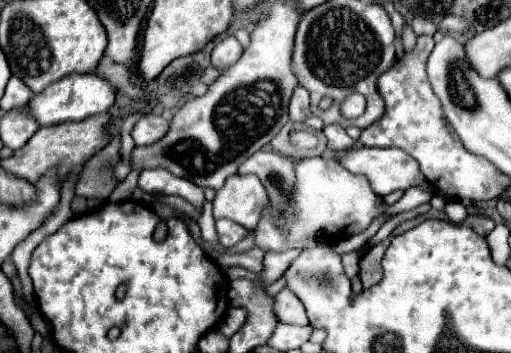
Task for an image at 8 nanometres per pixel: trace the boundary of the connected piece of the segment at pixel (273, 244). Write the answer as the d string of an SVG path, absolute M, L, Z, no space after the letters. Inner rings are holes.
M307 158L295 164L297 174L297 190L295 190L295 216L297 224L289 224L275 208L267 208L263 212L263 218L255 230L257 246L261 250L287 250L287 248L303 248L303 240L309 236L321 236L321 238L335 238L337 232L357 234L365 230L375 216L381 214L398 214L413 210L425 202L431 200L431 194L421 188L409 188L405 190L403 198L394 205L384 206L381 196L377 196L365 176L351 174L345 170L337 160L325 160L325 158ZM279 224L287 224L289 234L287 238L279 232Z

